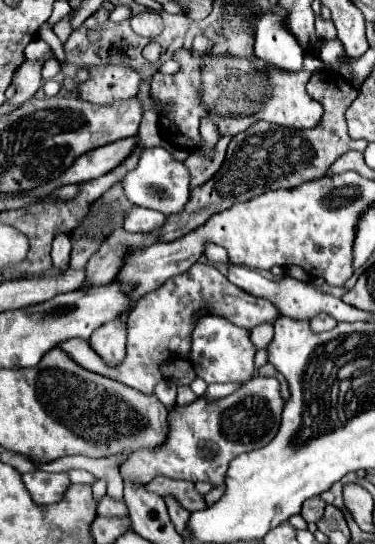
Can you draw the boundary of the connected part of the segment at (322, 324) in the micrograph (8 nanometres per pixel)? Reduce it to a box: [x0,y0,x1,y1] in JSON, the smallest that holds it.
[311,314,337,332]

